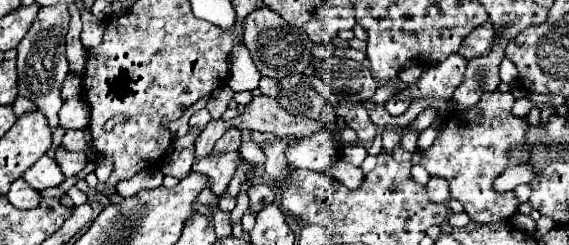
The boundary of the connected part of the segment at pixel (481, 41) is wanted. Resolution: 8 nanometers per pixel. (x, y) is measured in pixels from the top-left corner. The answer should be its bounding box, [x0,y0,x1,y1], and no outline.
[458,22,498,60]

